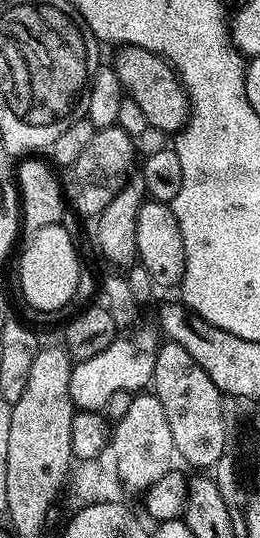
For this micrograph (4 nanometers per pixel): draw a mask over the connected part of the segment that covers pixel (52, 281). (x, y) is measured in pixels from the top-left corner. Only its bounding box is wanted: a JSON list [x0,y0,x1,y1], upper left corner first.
[18,225,80,313]

